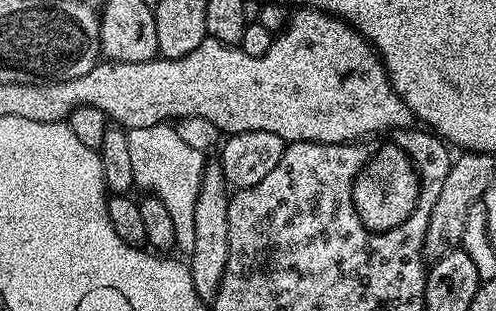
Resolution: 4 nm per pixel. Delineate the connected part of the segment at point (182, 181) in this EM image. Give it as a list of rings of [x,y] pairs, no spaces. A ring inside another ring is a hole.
[[[173,124],[153,125],[152,127],[140,127],[139,129],[131,129],[127,132],[126,139],[128,141],[128,152],[132,158],[132,171],[134,172],[134,184],[140,190],[145,191],[149,196],[155,197],[160,203],[164,203],[165,210],[168,211],[169,218],[172,219],[172,227],[176,227],[176,246],[182,253],[188,255],[192,251],[192,243],[196,243],[196,195],[200,191],[200,179],[202,178],[202,166],[204,157],[201,152],[192,147],[188,147],[188,143],[184,143],[184,139],[180,139],[177,128]]]

